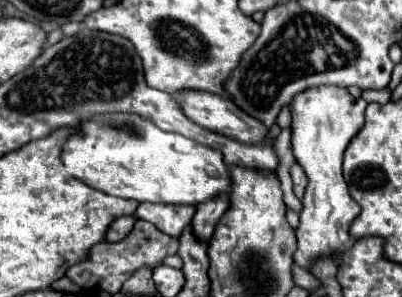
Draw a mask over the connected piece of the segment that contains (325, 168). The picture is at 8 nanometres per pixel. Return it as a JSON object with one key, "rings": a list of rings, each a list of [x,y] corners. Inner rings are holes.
{"rings":[[[313,88],[309,92],[301,92],[301,96],[295,96],[291,100],[293,154],[309,178],[305,196],[301,200],[301,220],[297,226],[299,248],[293,256],[295,264],[305,270],[311,270],[319,258],[333,260],[335,254],[345,252],[345,242],[351,242],[349,226],[355,216],[359,216],[361,208],[349,192],[341,164],[349,140],[363,124],[365,108],[367,102],[363,98],[353,98],[345,88]]]}

